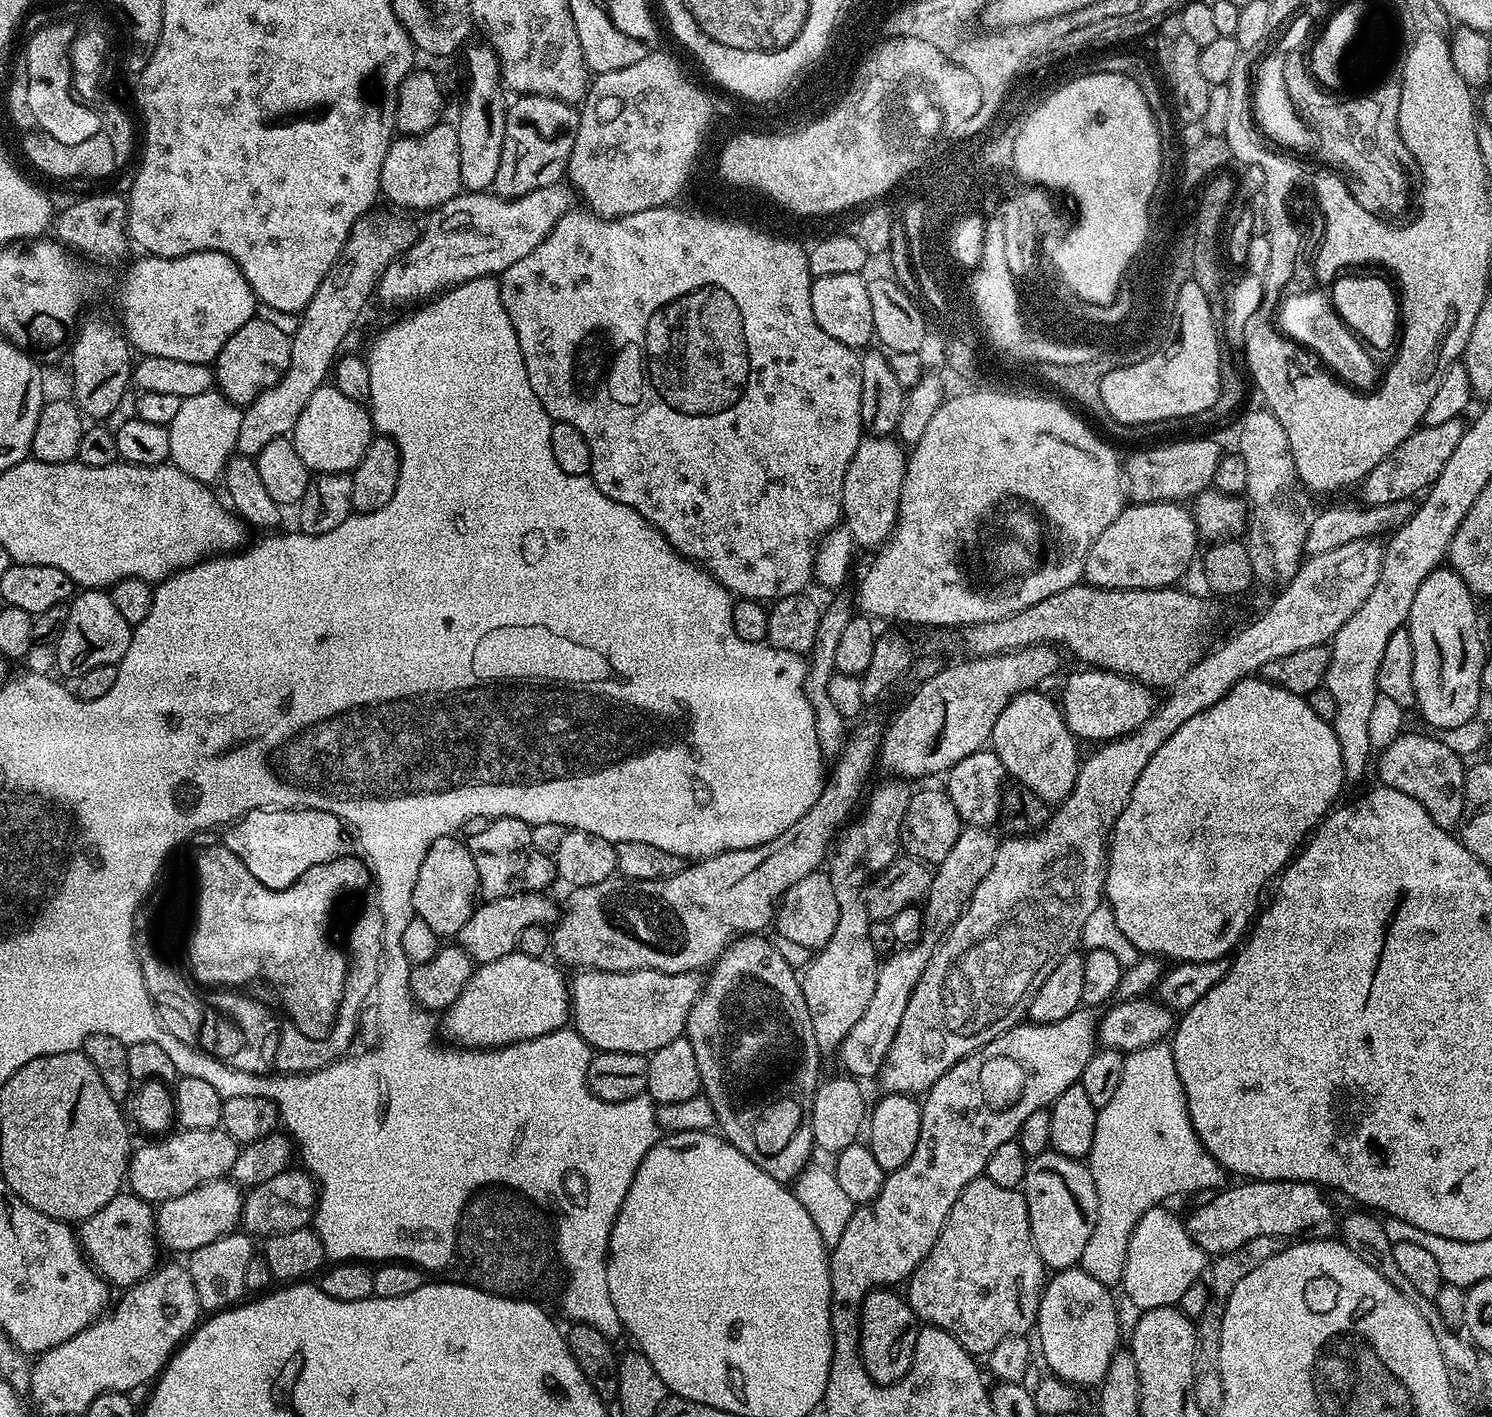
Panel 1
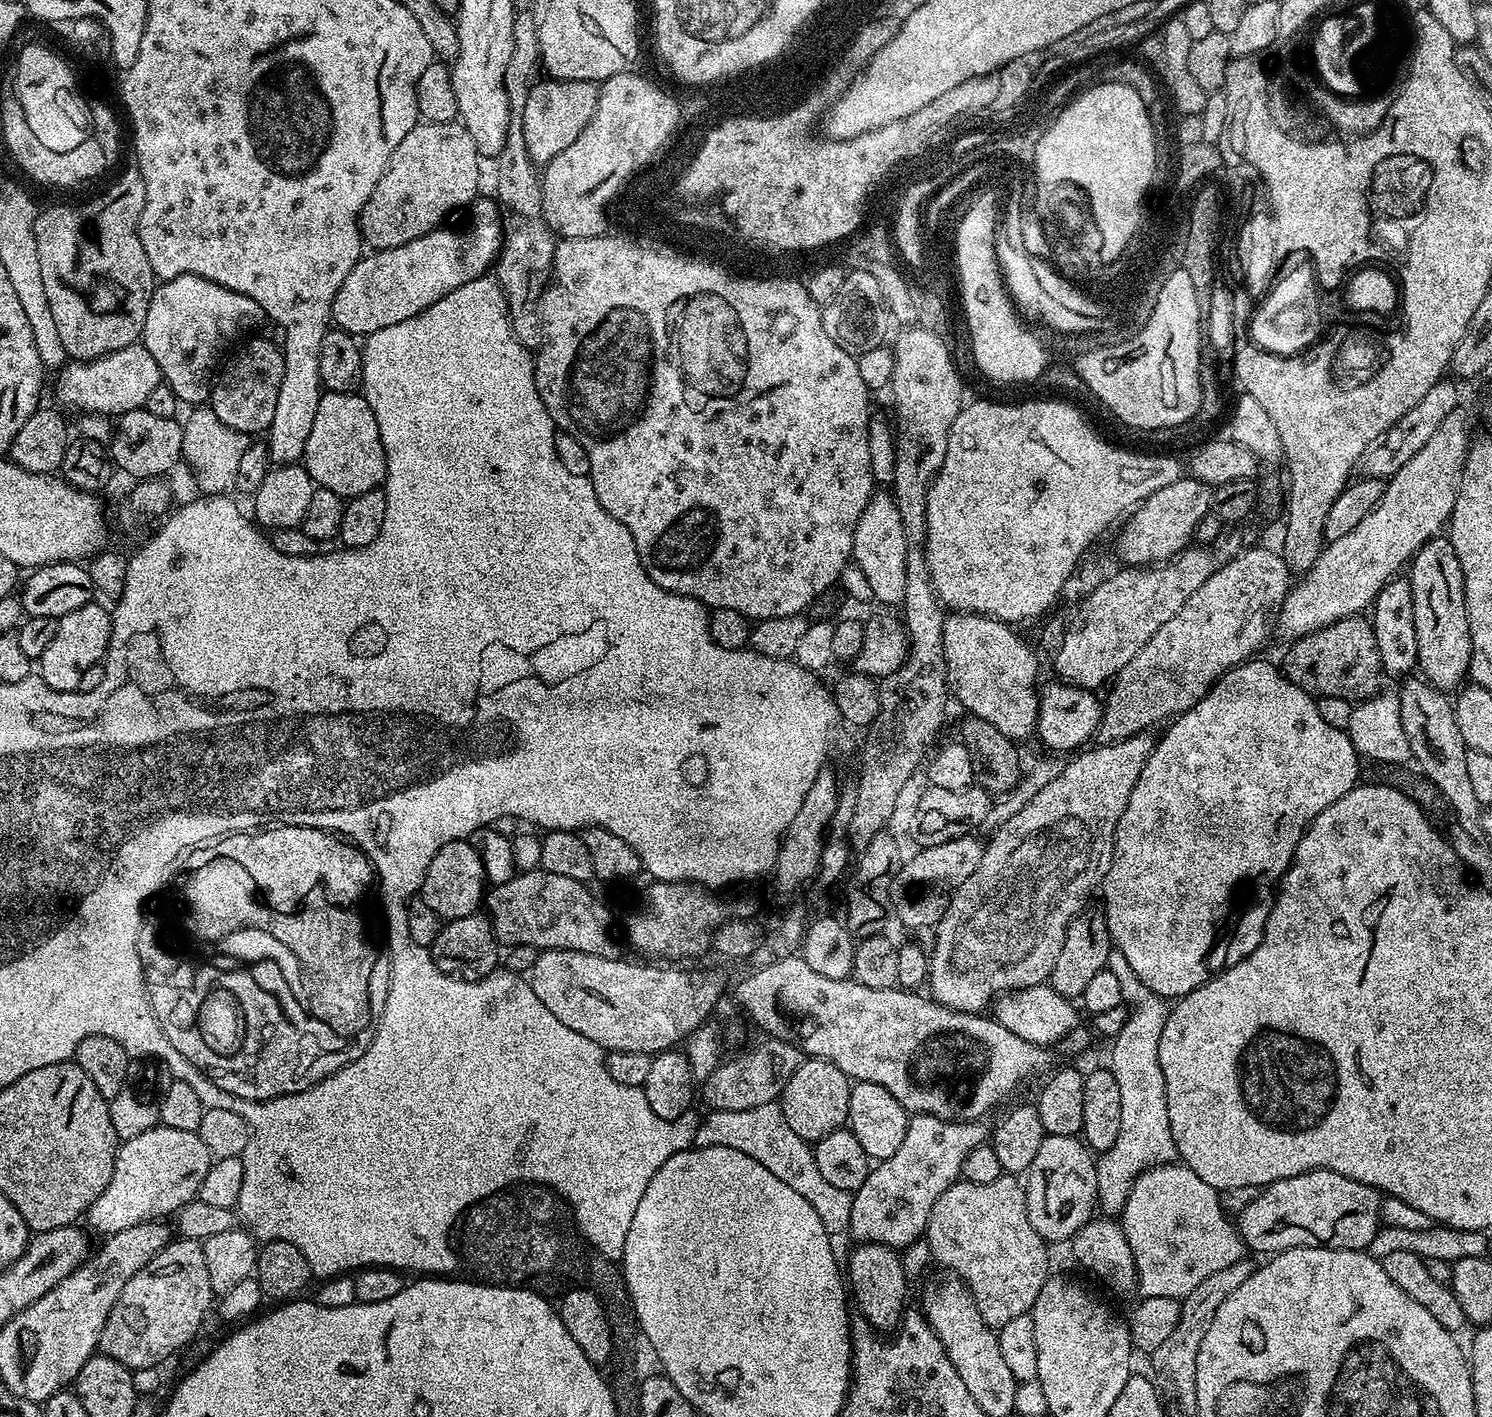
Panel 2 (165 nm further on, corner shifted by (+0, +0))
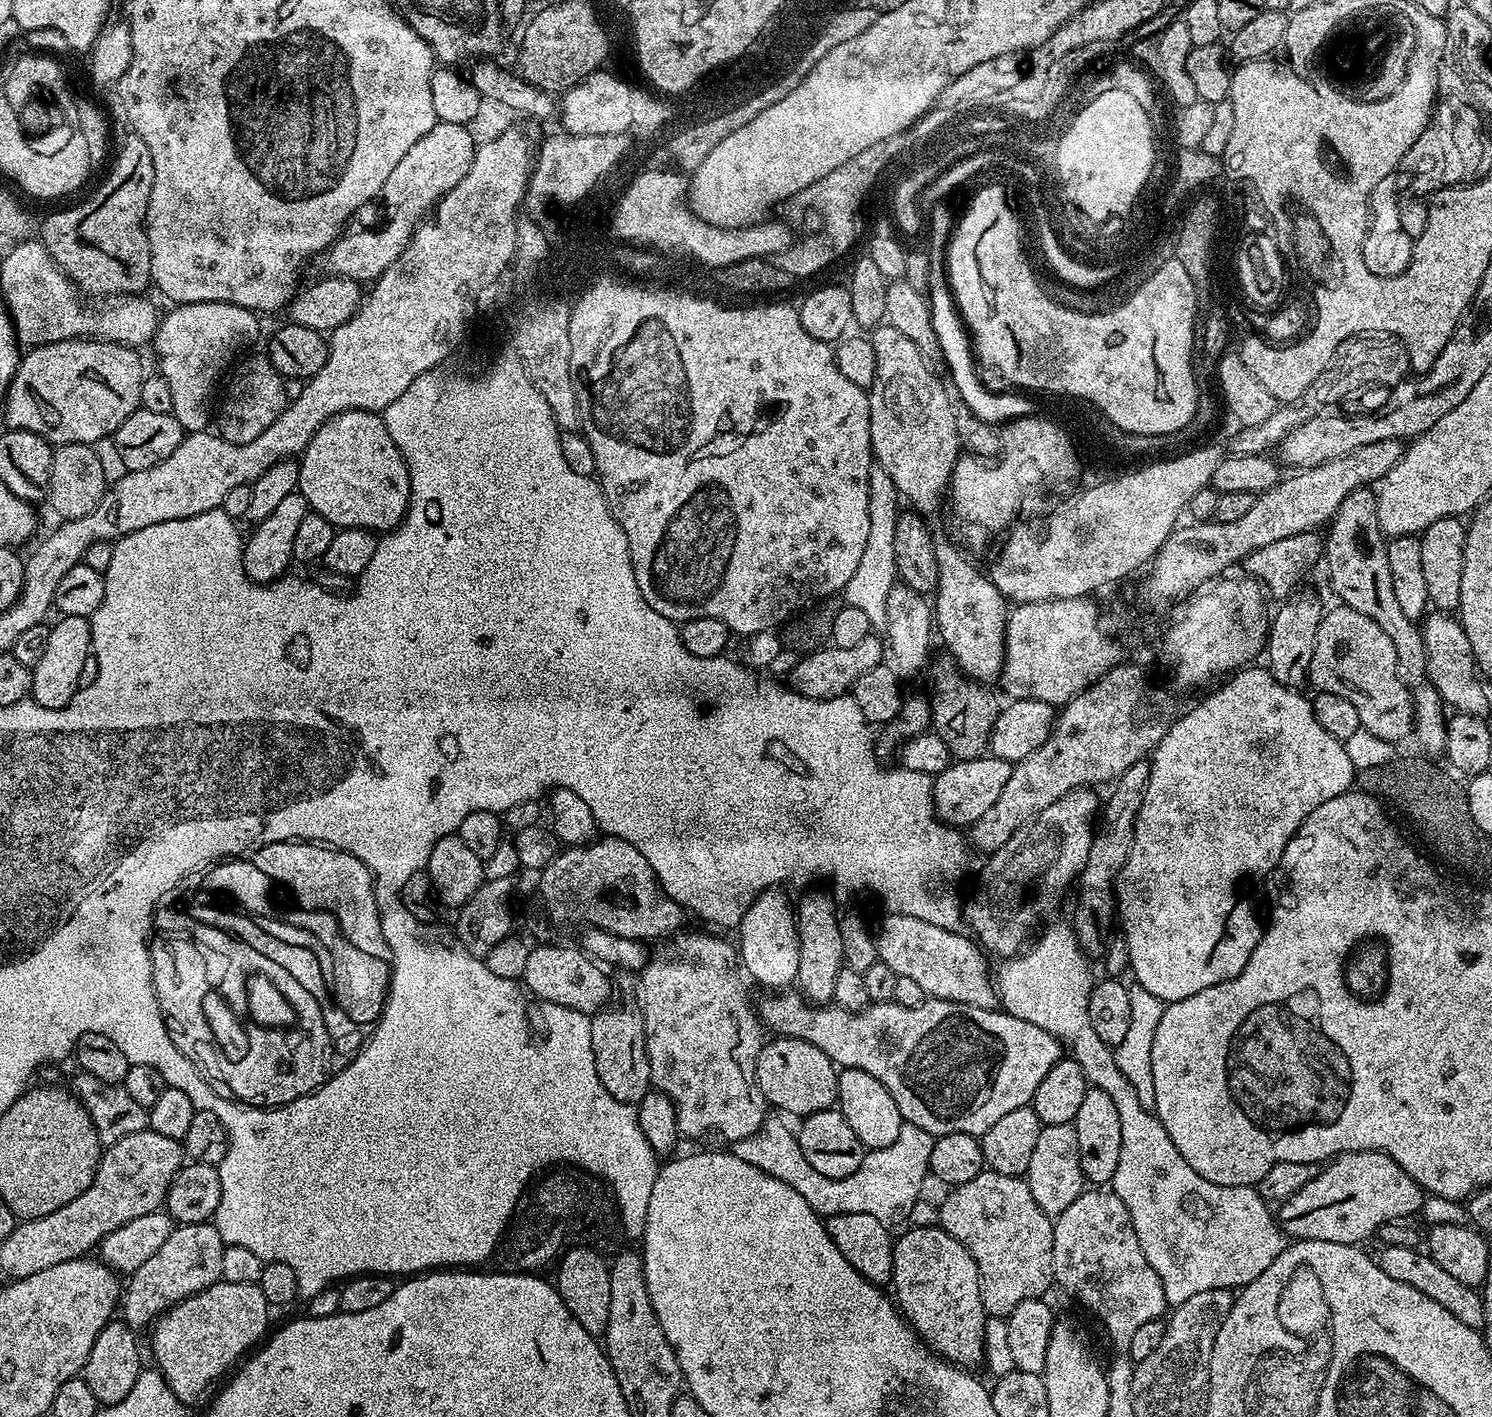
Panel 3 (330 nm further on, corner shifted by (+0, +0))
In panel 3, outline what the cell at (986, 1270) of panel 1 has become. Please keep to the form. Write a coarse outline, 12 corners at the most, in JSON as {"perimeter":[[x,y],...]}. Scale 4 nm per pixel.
{"perimeter":[[991,1170],[939,1201],[984,1311],[1053,1287],[1053,1217]]}

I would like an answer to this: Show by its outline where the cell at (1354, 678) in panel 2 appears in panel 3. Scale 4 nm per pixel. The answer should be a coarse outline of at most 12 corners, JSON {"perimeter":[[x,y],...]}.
{"perimeter":[[1329,607],[1307,683],[1358,710],[1361,729],[1398,742],[1412,695],[1373,619]]}

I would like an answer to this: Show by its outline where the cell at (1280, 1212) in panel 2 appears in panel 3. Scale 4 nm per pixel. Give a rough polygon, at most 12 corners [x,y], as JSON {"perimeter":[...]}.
{"perimeter":[[1344,1152],[1278,1208],[1285,1237],[1363,1245],[1421,1211],[1385,1152]]}

